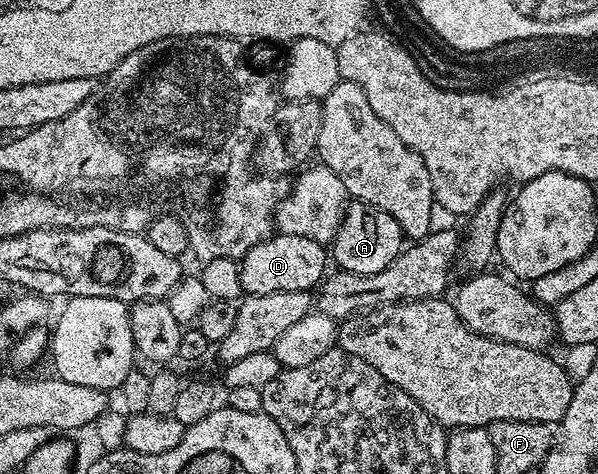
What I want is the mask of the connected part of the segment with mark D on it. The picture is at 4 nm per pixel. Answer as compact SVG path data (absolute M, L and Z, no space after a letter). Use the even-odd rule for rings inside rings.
M276 233L255 243L239 260L240 290L244 295L283 291L311 292L325 278L324 266L329 266L329 263L330 255L325 244L310 241L310 237Z

